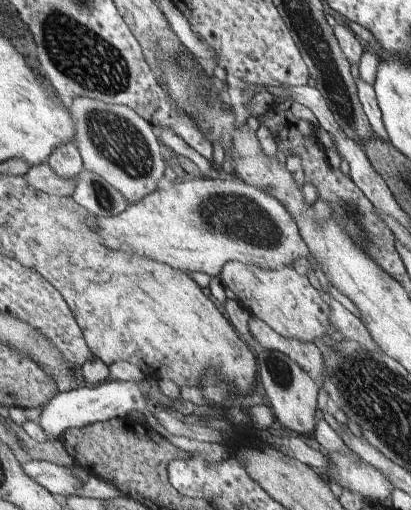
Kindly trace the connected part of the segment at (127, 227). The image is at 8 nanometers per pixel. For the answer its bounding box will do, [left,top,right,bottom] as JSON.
[92,173,310,276]

